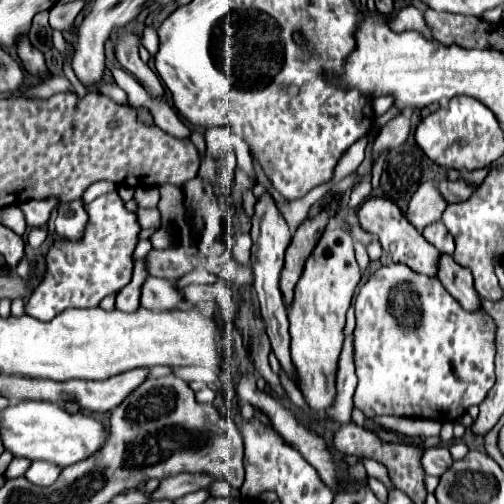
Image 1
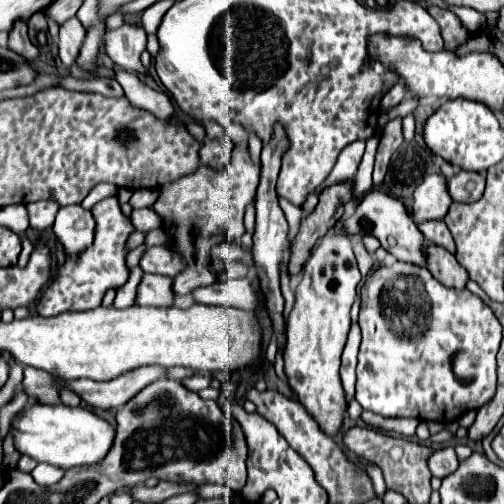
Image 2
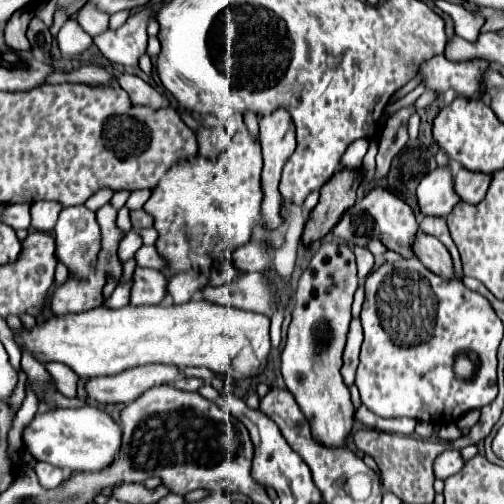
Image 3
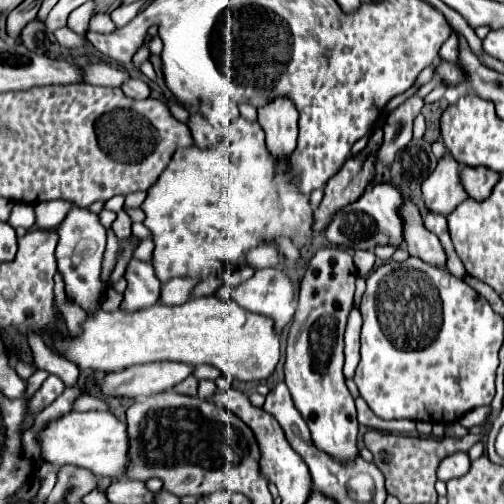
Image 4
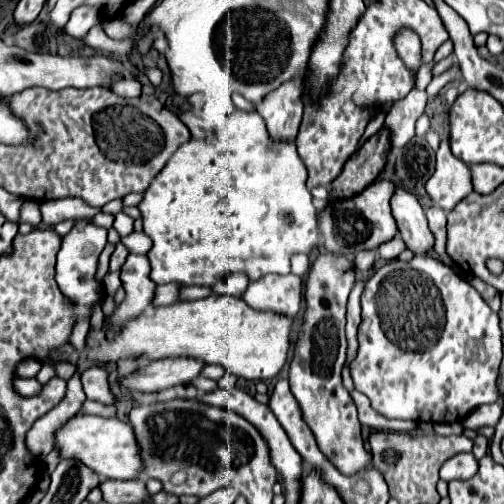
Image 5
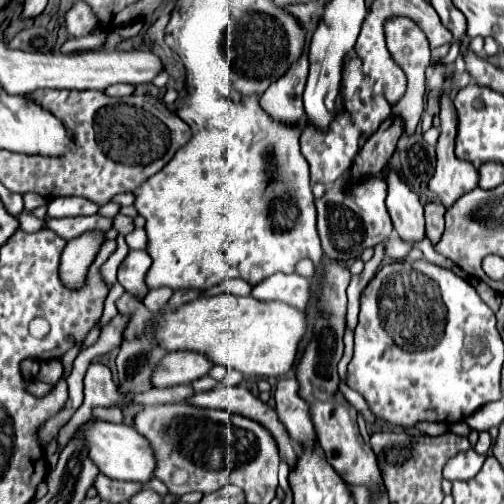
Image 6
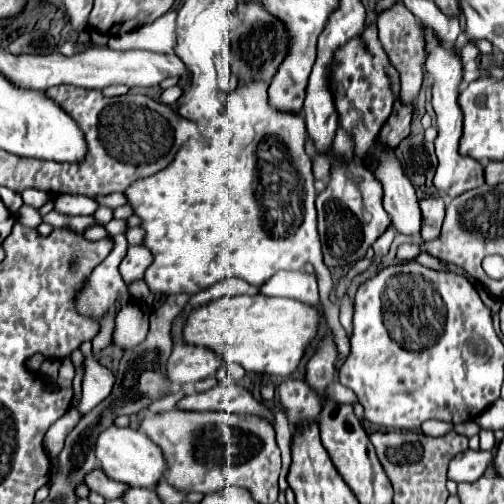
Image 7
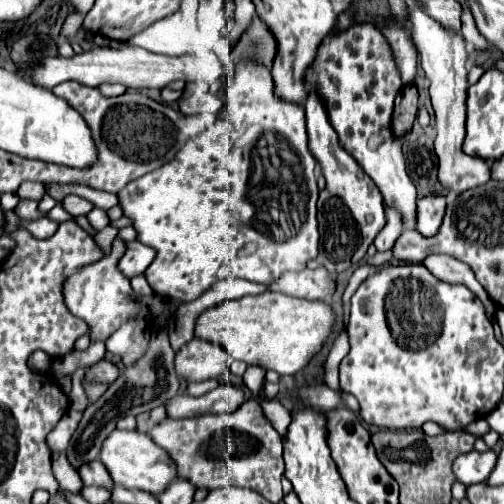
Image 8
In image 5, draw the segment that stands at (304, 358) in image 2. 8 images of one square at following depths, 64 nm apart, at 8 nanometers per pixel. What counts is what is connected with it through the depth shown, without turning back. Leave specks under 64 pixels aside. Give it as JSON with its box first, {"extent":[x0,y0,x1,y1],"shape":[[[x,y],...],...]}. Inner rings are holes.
{"extent":[288,252,372,476],"shape":[[[322,252],[312,262],[308,278],[304,282],[306,308],[302,312],[302,324],[288,370],[290,390],[300,404],[302,418],[310,426],[318,448],[342,474],[348,476],[356,470],[362,470],[372,460],[372,456],[364,450],[356,406],[350,392],[342,386],[340,376],[346,362],[344,324],[352,284],[354,264],[348,258],[332,256],[332,252]]]}

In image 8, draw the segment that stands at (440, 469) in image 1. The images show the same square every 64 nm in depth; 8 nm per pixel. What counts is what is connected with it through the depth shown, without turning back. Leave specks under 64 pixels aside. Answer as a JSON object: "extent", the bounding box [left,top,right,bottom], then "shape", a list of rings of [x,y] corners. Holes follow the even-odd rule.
{"extent":[452,450,496,486],"shape":[[[472,450],[472,452],[460,454],[452,464],[456,480],[466,486],[484,482],[490,476],[494,466],[496,466],[496,454],[492,454],[492,450],[486,450],[486,452]]]}

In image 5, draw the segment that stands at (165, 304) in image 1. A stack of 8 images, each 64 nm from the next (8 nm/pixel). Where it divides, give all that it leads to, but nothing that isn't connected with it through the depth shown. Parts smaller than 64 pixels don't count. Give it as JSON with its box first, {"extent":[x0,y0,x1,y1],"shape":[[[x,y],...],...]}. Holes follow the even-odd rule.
{"extent":[108,254,156,328],"shape":[[[130,254],[122,266],[120,278],[126,290],[126,298],[112,314],[112,320],[108,320],[110,324],[116,324],[116,328],[134,316],[140,316],[148,306],[152,306],[156,290],[156,284],[150,278],[150,262],[146,256]]]}

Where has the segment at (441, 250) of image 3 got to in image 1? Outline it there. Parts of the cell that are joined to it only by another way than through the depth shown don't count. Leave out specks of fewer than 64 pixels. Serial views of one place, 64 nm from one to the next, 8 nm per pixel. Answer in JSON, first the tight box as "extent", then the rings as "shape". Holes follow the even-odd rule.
{"extent":[438,256,480,312],"shape":[[[440,256],[440,266],[438,266],[438,280],[442,282],[442,286],[460,302],[462,308],[474,312],[480,310],[480,298],[474,290],[474,280],[472,274],[468,272],[468,268],[460,268],[452,256]]]}

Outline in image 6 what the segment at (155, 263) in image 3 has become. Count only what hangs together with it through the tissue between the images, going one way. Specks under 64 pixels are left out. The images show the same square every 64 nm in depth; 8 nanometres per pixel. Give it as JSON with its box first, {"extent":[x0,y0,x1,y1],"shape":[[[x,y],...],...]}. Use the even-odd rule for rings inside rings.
{"extent":[126,228,148,250],"shape":[[[136,228],[126,236],[126,244],[130,246],[130,250],[146,250],[148,246],[148,238],[144,228]]]}

